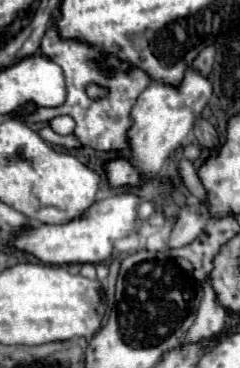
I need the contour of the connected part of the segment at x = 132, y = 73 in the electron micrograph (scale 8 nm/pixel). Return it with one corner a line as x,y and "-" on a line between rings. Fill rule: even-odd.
54,26
46,30
46,36
42,38
40,48
50,60
54,60
58,66
62,66
64,76
66,76
66,86
68,86
68,98
66,98
66,104
62,104
58,108
36,108
32,114
20,116
20,120
34,124
34,122
48,122
50,118
54,118
58,114
68,114
76,120
74,136
84,146
102,150
102,152
110,152
110,150
126,152
128,150
126,130
130,128
130,108
132,108
134,100
138,98
138,94
150,84
148,74
142,70
136,70
136,68
122,70
120,68
122,62
118,58
102,54
98,48
92,48
88,44
80,44
74,40
62,40
-
90,82
108,86
110,88
108,96
102,100
90,100
84,92
84,86

